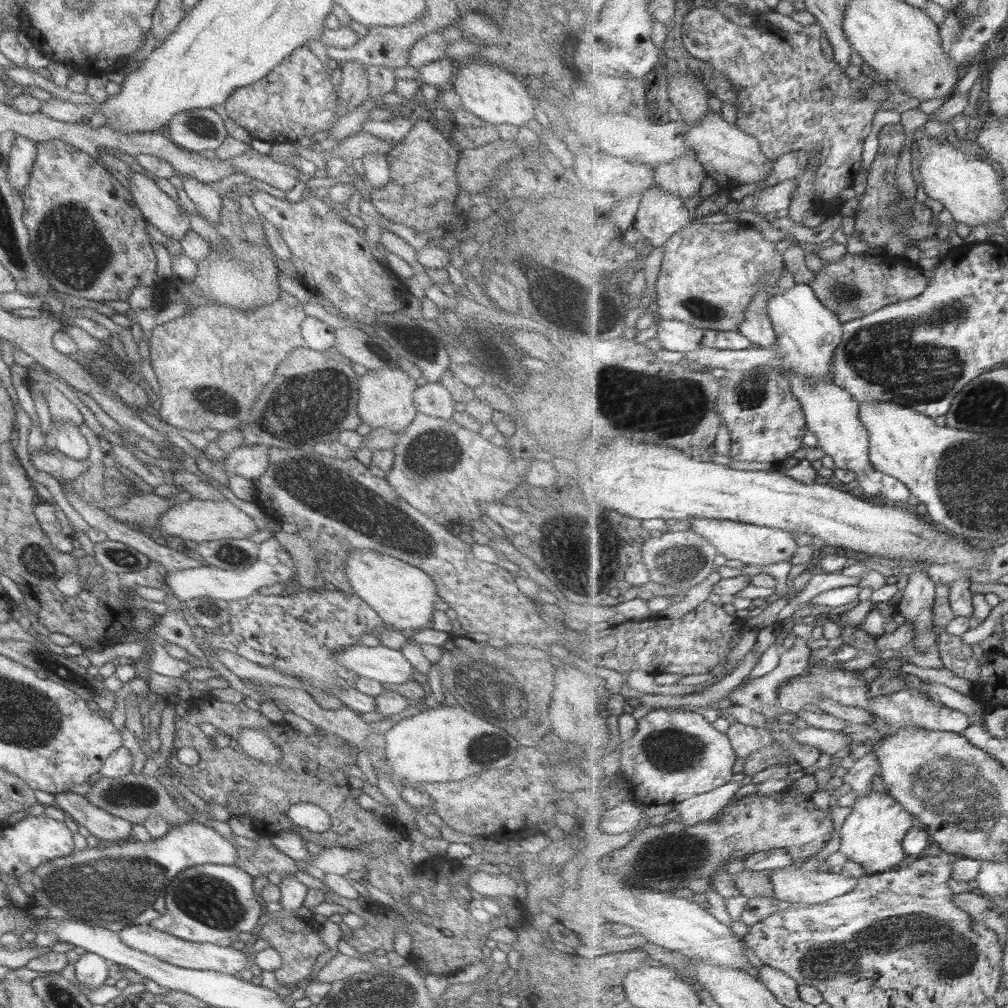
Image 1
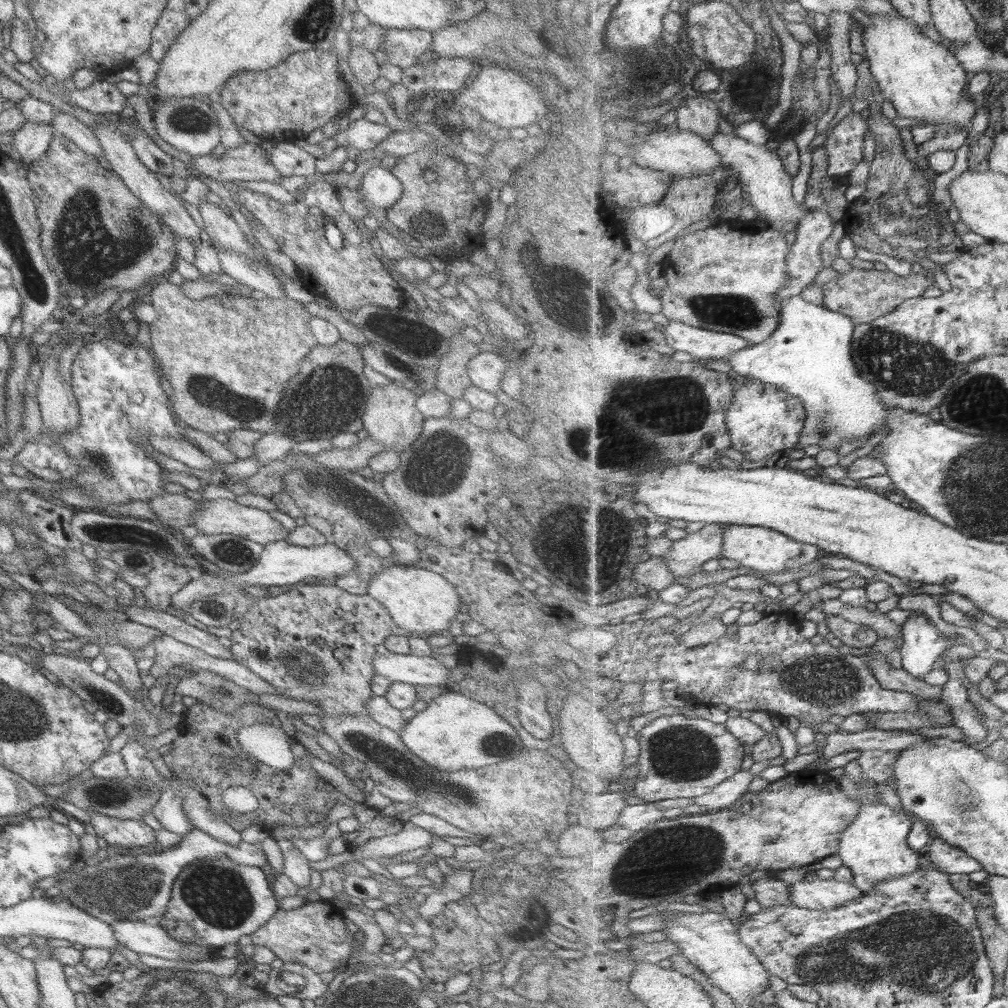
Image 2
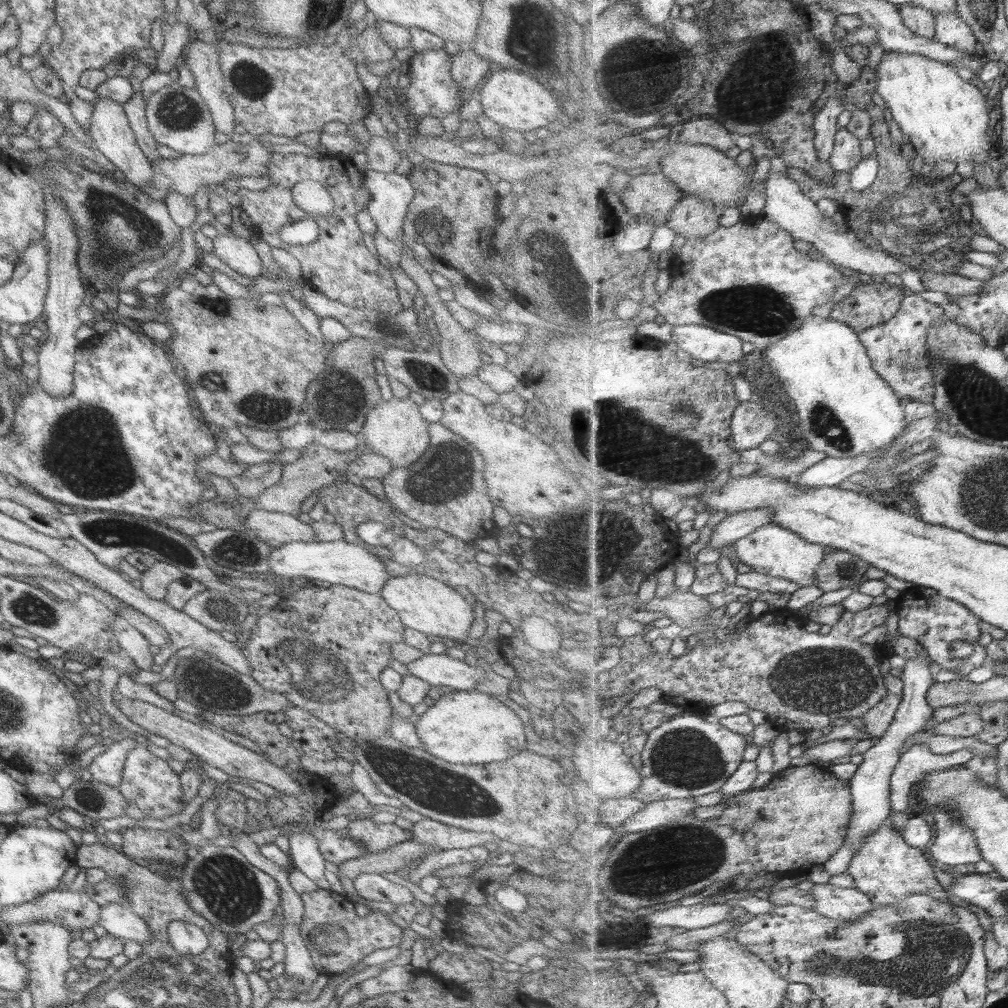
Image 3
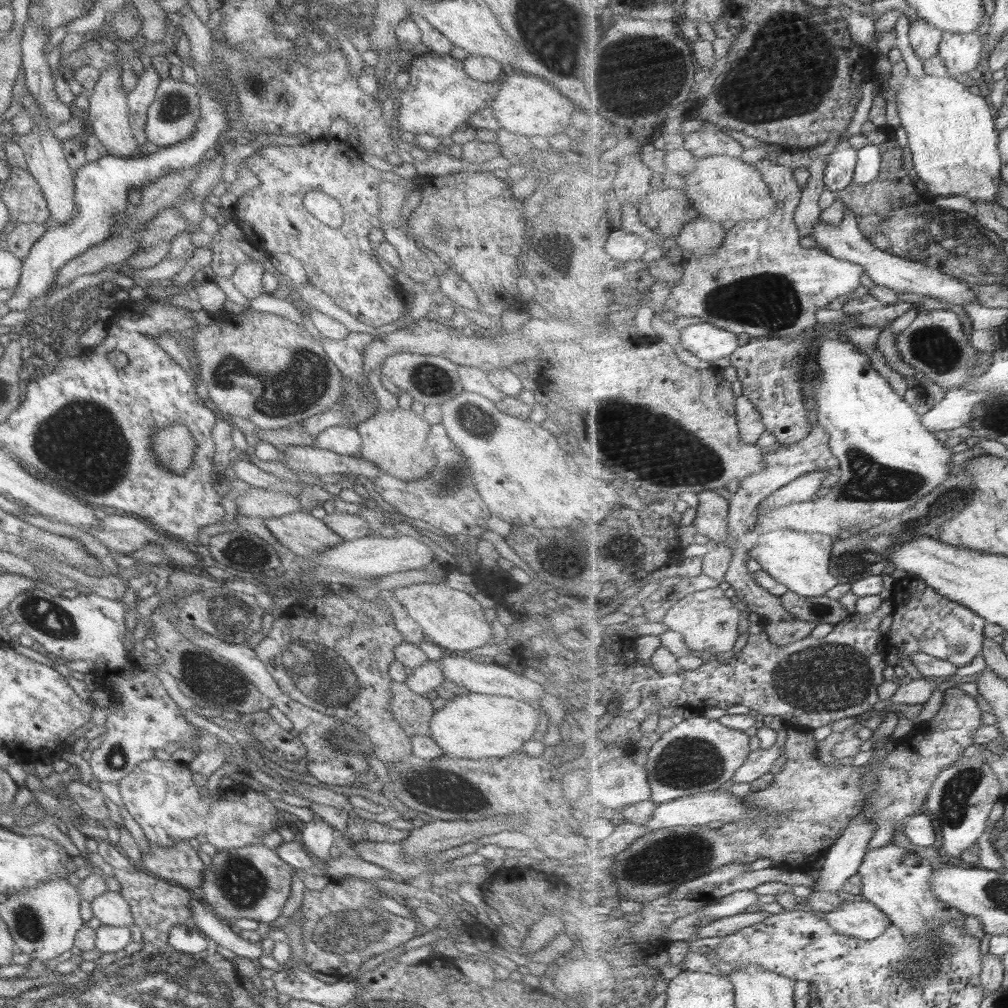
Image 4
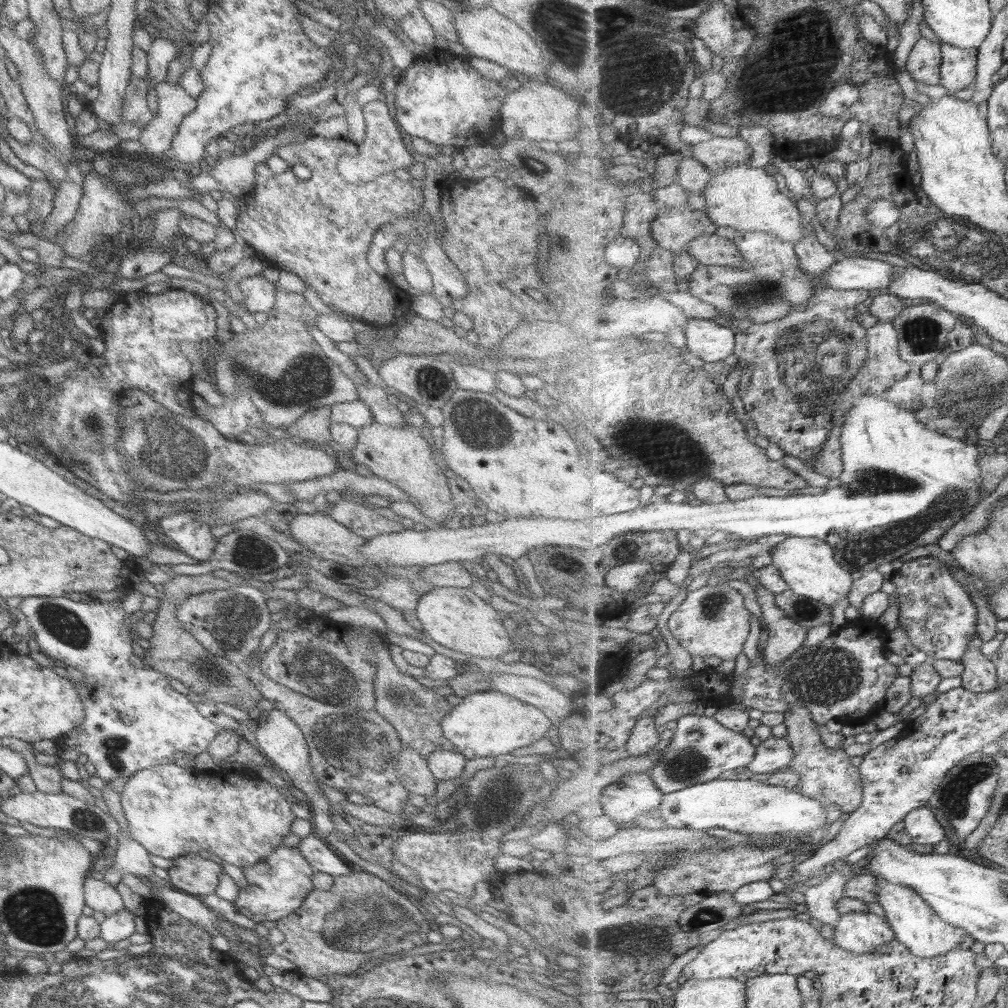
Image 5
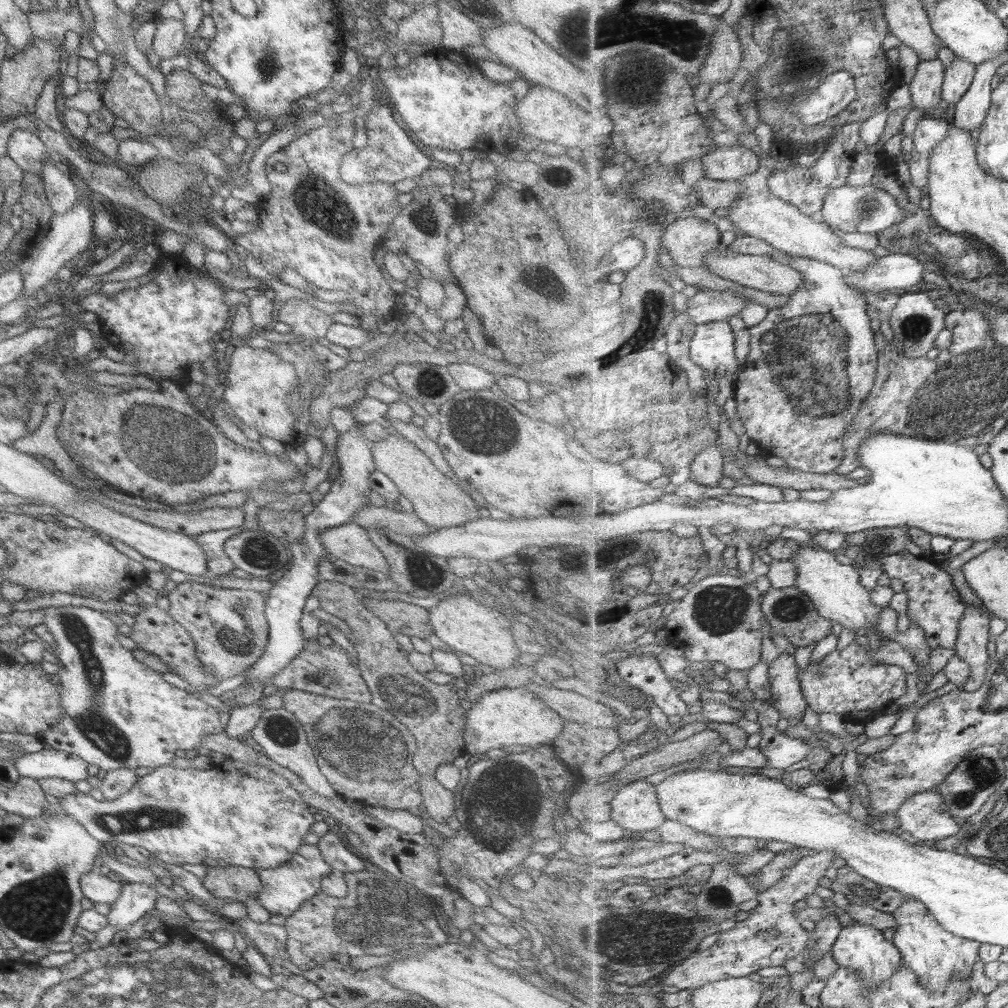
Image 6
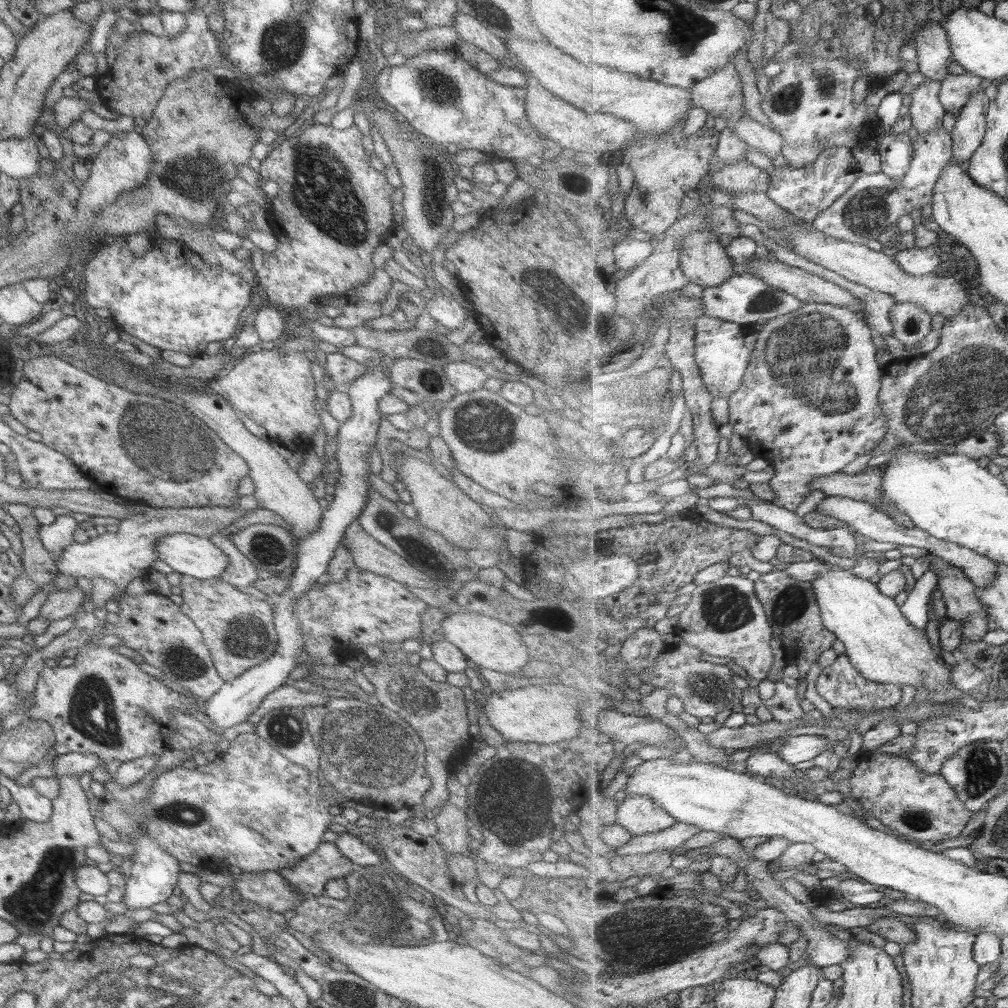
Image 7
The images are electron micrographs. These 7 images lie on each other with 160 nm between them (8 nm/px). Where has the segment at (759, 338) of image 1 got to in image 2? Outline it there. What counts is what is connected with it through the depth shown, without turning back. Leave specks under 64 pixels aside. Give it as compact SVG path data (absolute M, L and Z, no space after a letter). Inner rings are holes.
M815 209L806 213L806 216L799 222L798 229L795 233L796 240L791 245L788 256L788 275L789 285L783 288L775 296L777 304L781 305L785 300L798 296L803 292L806 286L813 284L815 276L823 270L823 260L821 260L821 246L827 238L831 238L833 230L835 230L835 219L828 212Z

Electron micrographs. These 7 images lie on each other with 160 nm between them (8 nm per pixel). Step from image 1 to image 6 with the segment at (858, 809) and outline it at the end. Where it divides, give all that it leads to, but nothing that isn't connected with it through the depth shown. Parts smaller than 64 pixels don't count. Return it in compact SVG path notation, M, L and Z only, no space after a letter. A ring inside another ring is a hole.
M907 897L901 909L897 909L893 916L897 919L898 928L895 931L893 942L902 952L902 960L908 964L913 972L920 977L920 983L929 992L942 992L948 988L951 979L958 974L962 980L972 983L971 972L975 962L980 958L981 943L955 936L944 927L923 902Z

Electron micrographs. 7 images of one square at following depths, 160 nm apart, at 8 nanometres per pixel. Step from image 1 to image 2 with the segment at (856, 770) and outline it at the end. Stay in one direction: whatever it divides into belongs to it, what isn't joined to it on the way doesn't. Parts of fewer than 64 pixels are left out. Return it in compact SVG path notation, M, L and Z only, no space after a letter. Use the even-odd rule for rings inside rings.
M869 750L869 752L862 753L856 759L862 770L860 778L865 782L885 784L893 777L893 769L895 769L899 755L901 755L901 751Z

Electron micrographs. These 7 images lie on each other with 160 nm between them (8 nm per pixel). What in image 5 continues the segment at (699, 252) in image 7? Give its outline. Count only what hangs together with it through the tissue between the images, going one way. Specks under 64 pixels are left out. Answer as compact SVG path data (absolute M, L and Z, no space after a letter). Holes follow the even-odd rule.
M667 208L659 218L656 218L652 224L652 233L654 239L658 242L658 246L669 250L673 256L677 254L687 254L690 249L690 244L698 236L704 234L715 234L717 232L717 224L709 217L707 212L693 211L693 208L679 208L673 210Z

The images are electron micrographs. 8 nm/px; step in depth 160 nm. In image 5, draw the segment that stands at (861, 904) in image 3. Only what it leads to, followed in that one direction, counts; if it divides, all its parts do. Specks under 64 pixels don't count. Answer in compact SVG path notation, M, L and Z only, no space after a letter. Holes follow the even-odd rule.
M865 912L841 915L833 938L841 948L857 954L877 952L895 939L896 932L887 919Z

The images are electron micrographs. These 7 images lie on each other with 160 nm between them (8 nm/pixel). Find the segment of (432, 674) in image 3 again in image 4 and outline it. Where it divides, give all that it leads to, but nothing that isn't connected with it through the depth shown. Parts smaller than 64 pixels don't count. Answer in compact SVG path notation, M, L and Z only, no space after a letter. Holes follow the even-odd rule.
M442 655L441 658L435 661L438 662L439 670L445 681L454 682L459 686L463 685L468 692L519 699L520 701L530 703L534 707L539 706L537 702L544 695L543 688L539 683L502 667L499 665L499 662L497 663L496 661L477 663L471 661L471 659L465 655Z

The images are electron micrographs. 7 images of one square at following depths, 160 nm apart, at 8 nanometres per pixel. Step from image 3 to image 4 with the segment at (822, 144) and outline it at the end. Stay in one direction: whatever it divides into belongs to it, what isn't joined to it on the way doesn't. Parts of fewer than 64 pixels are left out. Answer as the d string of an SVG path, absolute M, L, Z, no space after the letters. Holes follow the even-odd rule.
M817 158L814 163L807 168L810 173L808 183L802 192L802 199L797 207L795 219L799 230L799 236L808 236L821 216L820 196L826 189L824 182L824 168L827 166L828 159Z

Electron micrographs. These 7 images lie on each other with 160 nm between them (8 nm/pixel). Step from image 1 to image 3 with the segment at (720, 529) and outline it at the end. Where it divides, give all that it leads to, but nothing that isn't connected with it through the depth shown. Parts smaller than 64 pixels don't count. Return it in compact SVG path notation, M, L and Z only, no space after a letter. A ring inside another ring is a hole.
M772 522L762 526L747 538L736 541L732 551L737 553L741 563L749 566L752 571L775 578L785 578L805 588L816 584L815 573L829 550L825 545L809 542L789 528Z

